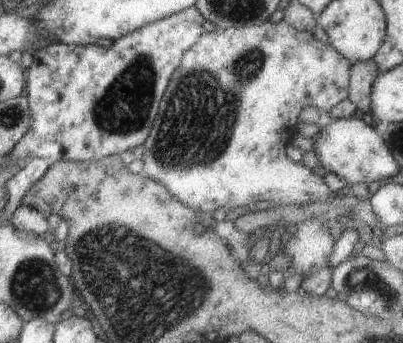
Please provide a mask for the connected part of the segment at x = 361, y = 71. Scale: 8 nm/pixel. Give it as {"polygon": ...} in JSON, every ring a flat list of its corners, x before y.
{"polygon":[[373,59,352,63,348,86,349,99,364,112,371,108,372,86,380,73,378,64]]}

